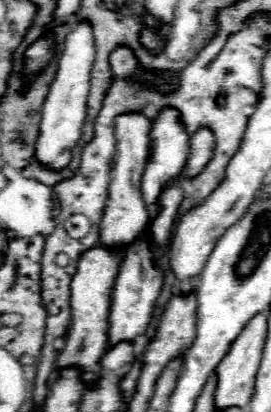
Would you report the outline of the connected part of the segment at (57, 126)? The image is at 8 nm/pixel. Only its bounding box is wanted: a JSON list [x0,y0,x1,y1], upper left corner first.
[35,19,95,169]

